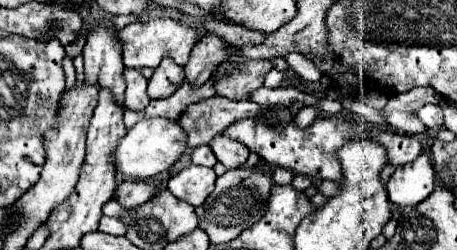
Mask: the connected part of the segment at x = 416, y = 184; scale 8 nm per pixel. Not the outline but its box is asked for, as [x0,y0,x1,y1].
[385,153,435,207]

